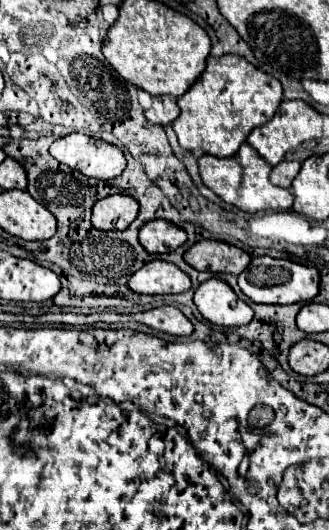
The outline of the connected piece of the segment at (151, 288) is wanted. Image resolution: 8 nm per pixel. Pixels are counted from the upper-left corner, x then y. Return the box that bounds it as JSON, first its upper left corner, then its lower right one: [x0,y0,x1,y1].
[128,261,190,295]

